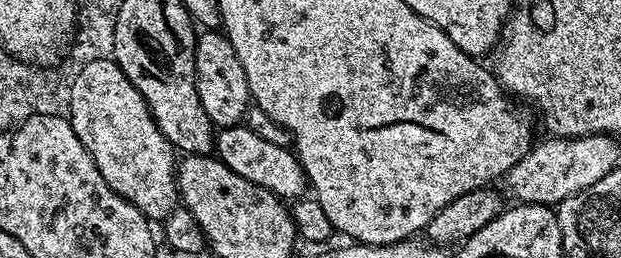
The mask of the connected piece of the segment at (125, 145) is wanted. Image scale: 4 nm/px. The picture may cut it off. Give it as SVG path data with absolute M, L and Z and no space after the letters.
M112 57L100 58L91 60L91 64L87 64L83 68L83 72L79 72L79 76L75 76L75 84L71 84L71 88L67 91L67 98L69 98L67 117L75 128L75 136L79 136L83 148L87 148L87 152L91 152L103 180L107 180L109 187L119 196L123 196L123 200L135 204L135 208L139 208L139 212L143 212L146 218L164 220L179 202L177 193L179 158L167 140L167 136L163 136L163 132L159 132L143 96L137 91L135 84L131 84L131 80L127 80L127 76L118 68Z

